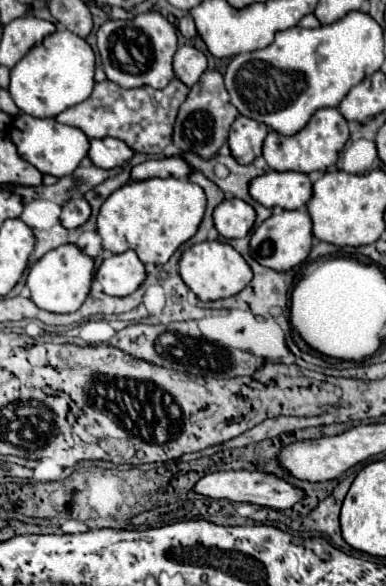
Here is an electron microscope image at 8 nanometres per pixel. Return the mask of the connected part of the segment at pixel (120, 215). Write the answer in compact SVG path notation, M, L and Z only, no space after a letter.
M149 178L117 188L101 206L97 234L113 254L135 250L143 264L165 264L171 254L199 230L207 206L201 186L189 178Z

